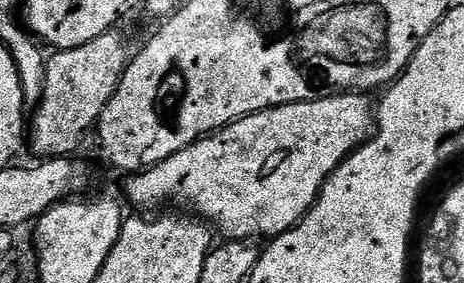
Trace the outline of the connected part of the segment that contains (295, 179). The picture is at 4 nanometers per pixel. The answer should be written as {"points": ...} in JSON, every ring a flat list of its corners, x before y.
{"points":[[333,92,314,102,292,102,261,110,229,123,212,136,197,139,159,164,134,173,125,190,135,205,145,209,142,211,156,211,153,209,164,202,185,201,194,215,210,223,217,222,216,229,221,229,226,239,272,240,278,234,293,229,305,217,305,213,317,203,317,195,335,168,369,141,375,130,375,106,365,98,368,97,361,92]]}

